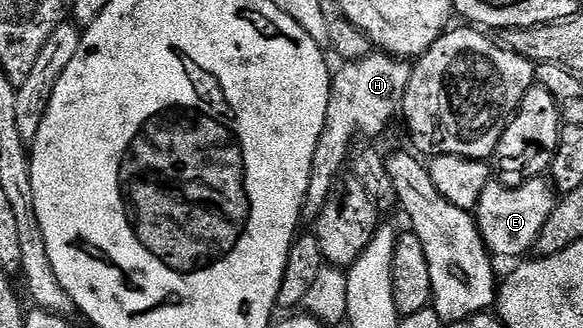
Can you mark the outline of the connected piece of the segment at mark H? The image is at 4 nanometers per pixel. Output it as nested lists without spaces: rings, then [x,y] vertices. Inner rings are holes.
[[[372,51],[363,58],[346,60],[341,65],[342,69],[332,74],[327,119],[315,147],[315,159],[311,163],[311,183],[305,196],[303,213],[306,218],[316,219],[329,202],[329,196],[333,194],[339,181],[337,176],[350,160],[357,132],[365,137],[377,137],[392,123],[393,116],[398,116],[407,83],[413,74],[413,65],[405,61],[408,60],[385,51]]]

